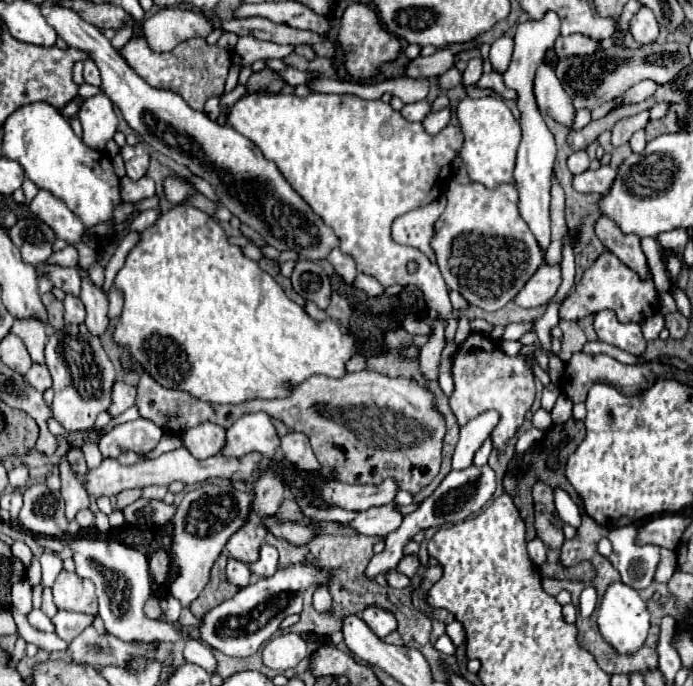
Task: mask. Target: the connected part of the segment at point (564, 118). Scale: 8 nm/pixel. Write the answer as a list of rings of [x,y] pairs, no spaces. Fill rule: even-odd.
[[[541,63],[537,67],[533,79],[533,95],[541,111],[547,111],[549,117],[571,127],[575,109],[571,107],[571,99],[567,99],[567,93],[563,91],[563,85],[559,83],[551,65]]]

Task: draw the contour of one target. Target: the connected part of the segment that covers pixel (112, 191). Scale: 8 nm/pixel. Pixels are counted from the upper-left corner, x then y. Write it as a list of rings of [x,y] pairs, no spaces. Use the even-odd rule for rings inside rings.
[[[47,101],[23,105],[7,117],[3,125],[3,155],[19,161],[25,175],[39,189],[47,189],[63,199],[85,227],[109,221],[113,205],[121,201],[119,177],[115,171],[103,167],[105,153],[87,147],[83,139],[73,133],[69,119]]]

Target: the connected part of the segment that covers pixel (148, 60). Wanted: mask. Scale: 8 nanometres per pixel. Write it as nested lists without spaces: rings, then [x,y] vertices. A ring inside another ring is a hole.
[[[137,23],[137,37],[129,39],[121,47],[121,55],[129,63],[129,67],[141,79],[145,79],[151,87],[169,89],[169,91],[179,93],[187,101],[187,105],[193,107],[195,111],[203,111],[203,105],[205,105],[207,99],[223,95],[227,73],[231,69],[231,59],[233,59],[233,53],[231,51],[221,49],[219,45],[209,45],[201,37],[187,39],[187,41],[179,43],[173,51],[153,53],[151,47],[147,45],[147,39],[143,35],[141,23]]]

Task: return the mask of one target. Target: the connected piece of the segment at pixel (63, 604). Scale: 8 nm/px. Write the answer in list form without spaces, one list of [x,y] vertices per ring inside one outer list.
[[[61,571],[53,585],[53,597],[57,609],[97,613],[95,585],[89,579],[79,577],[75,571]]]

